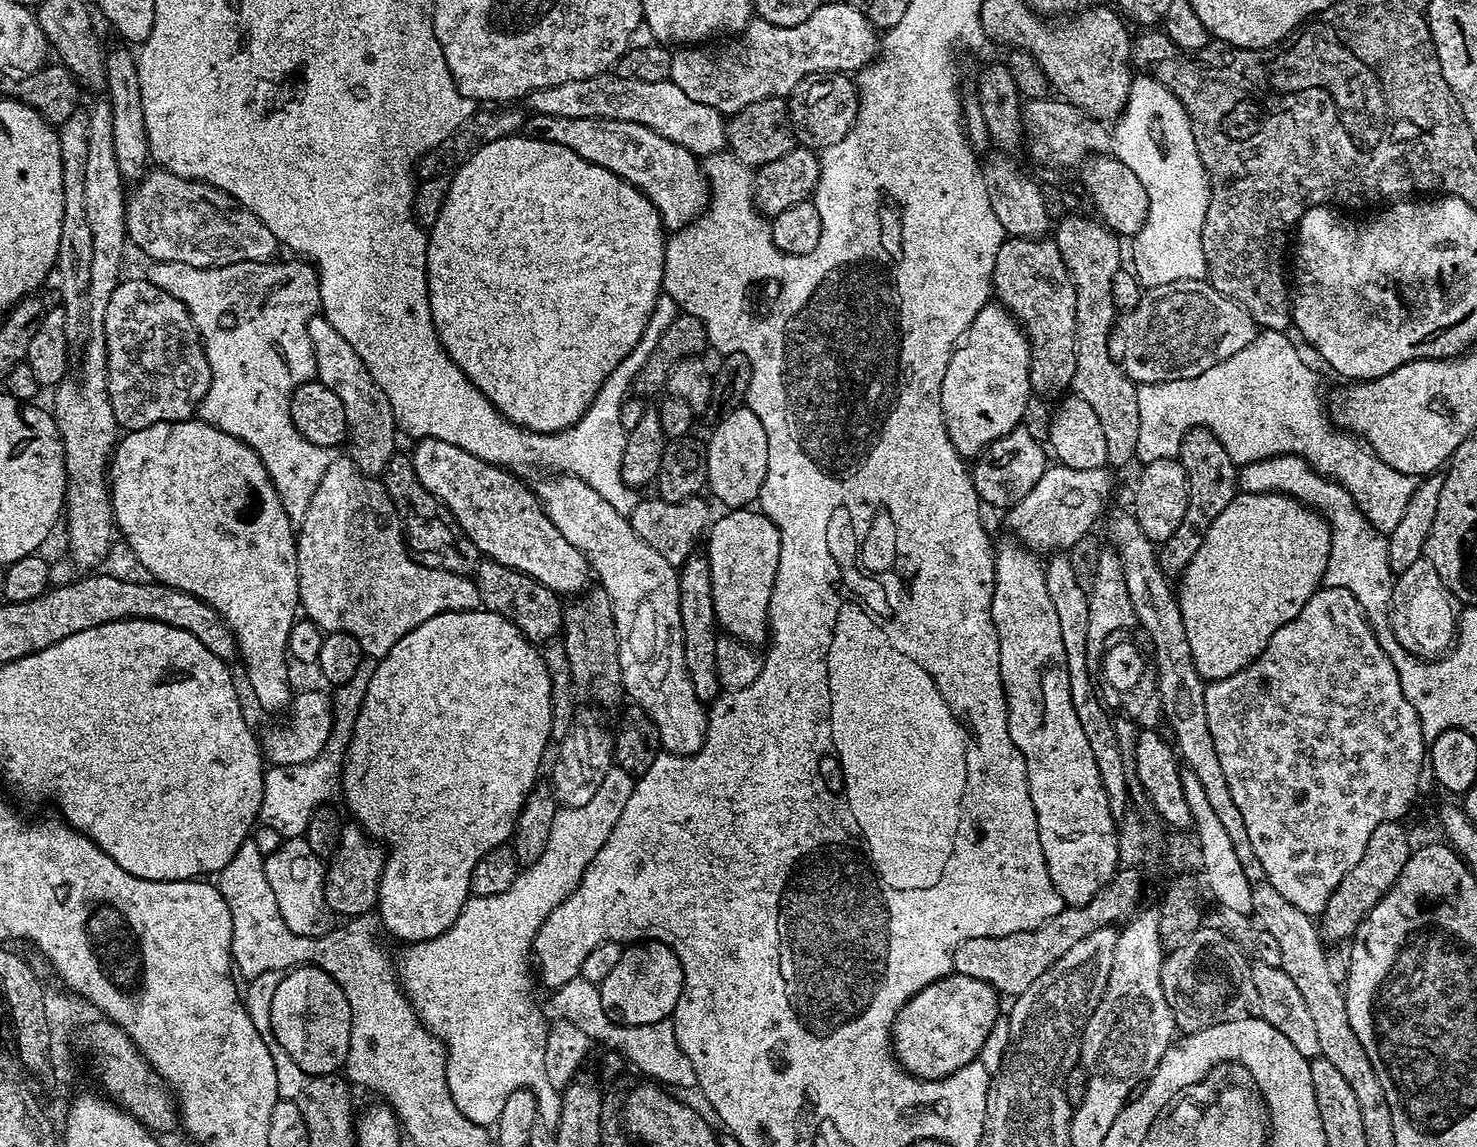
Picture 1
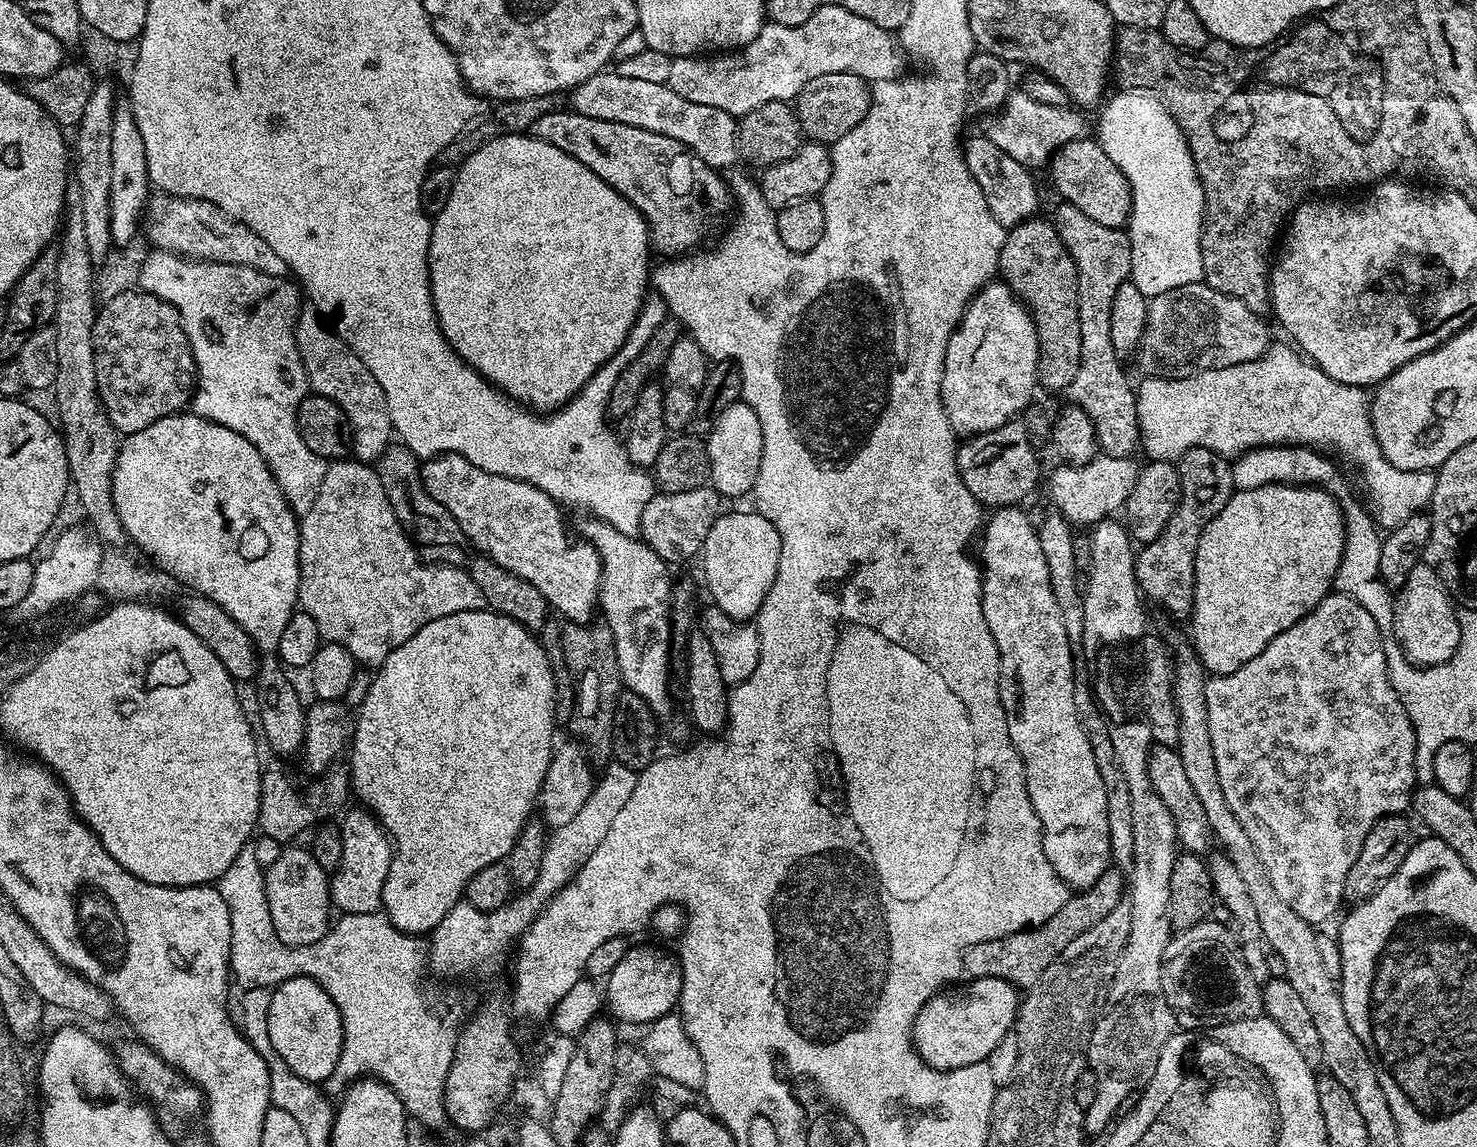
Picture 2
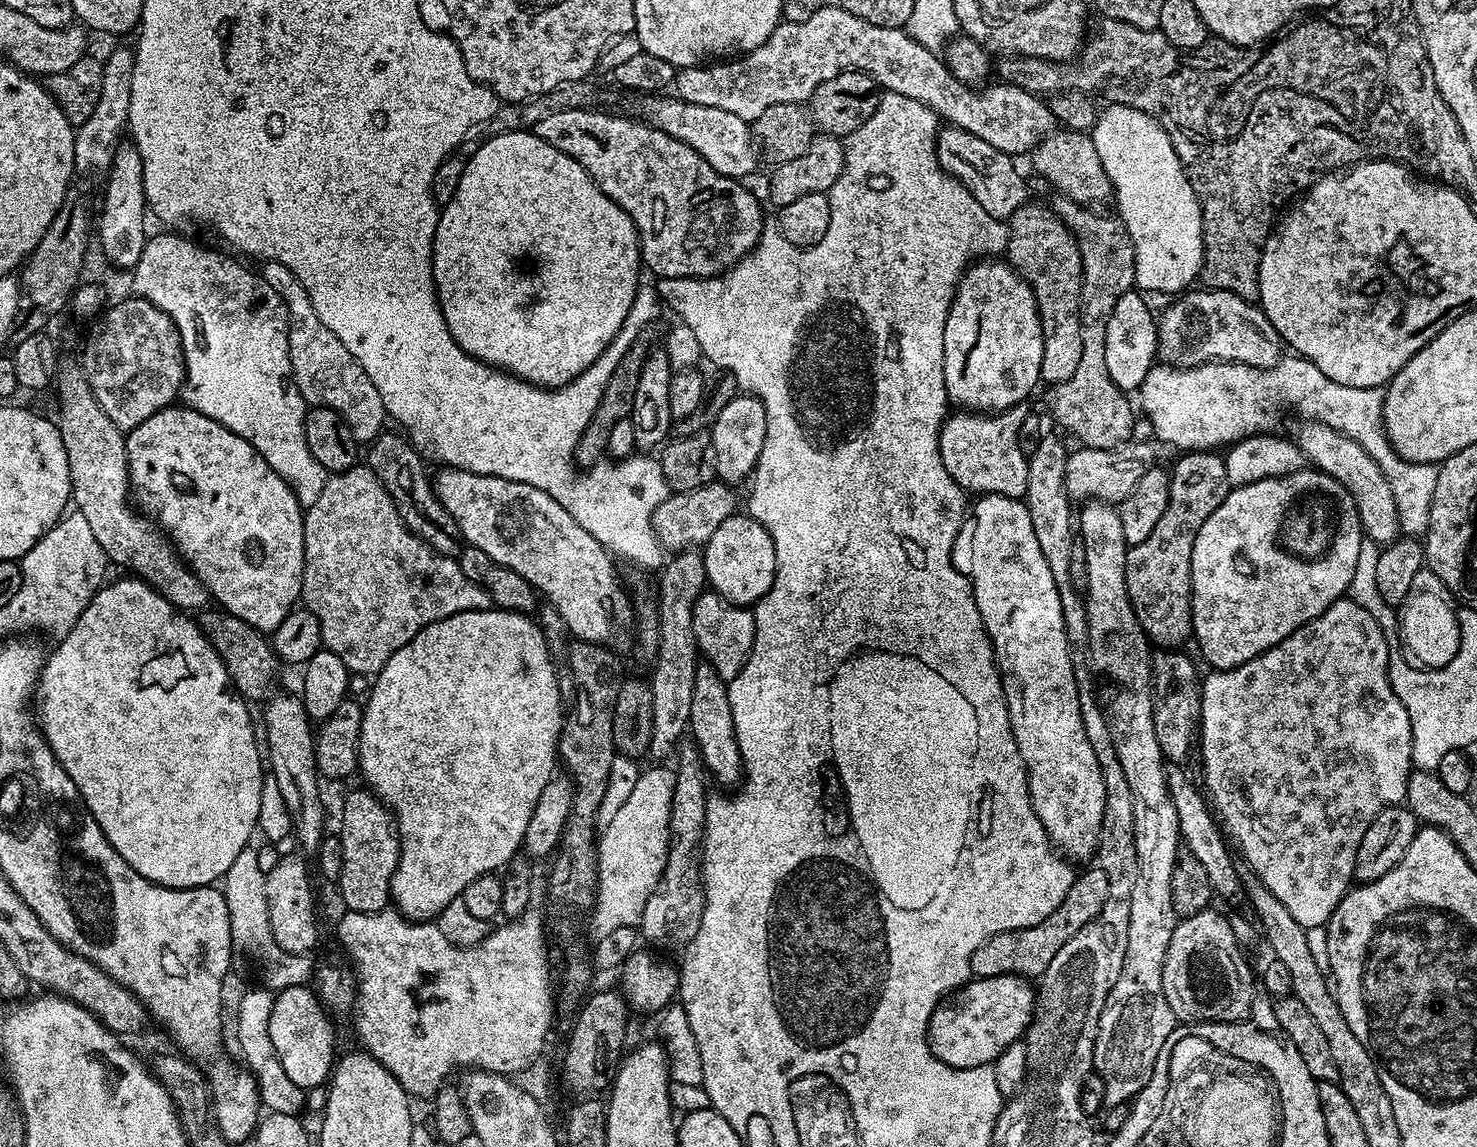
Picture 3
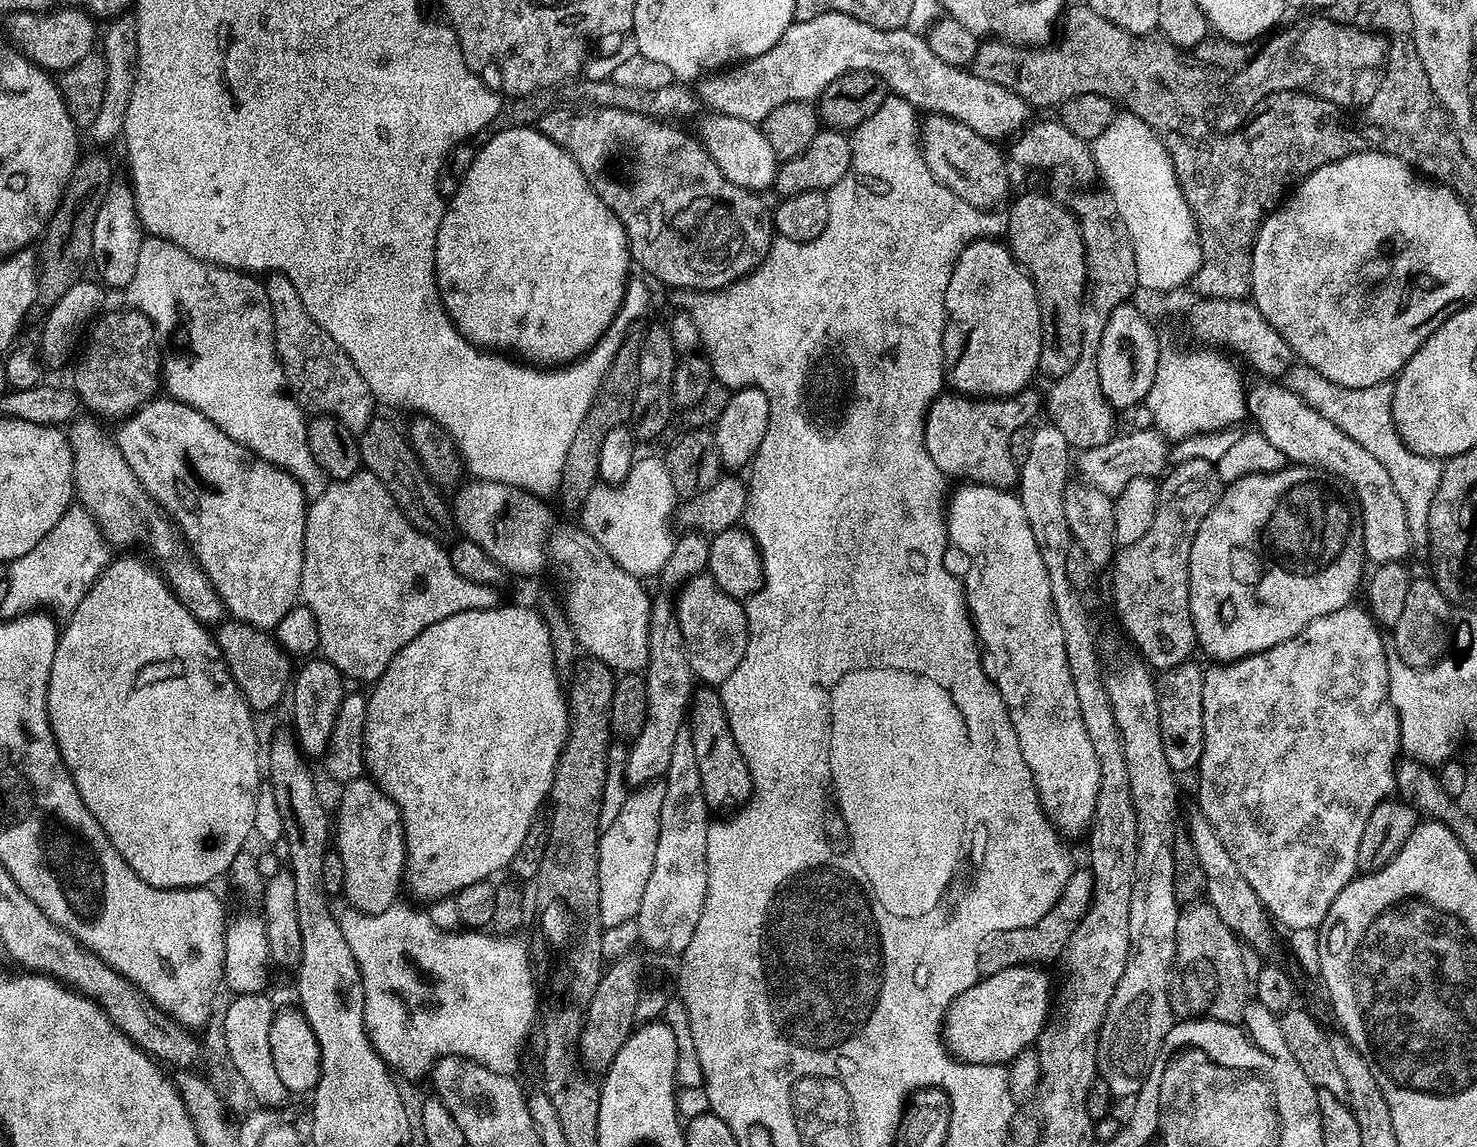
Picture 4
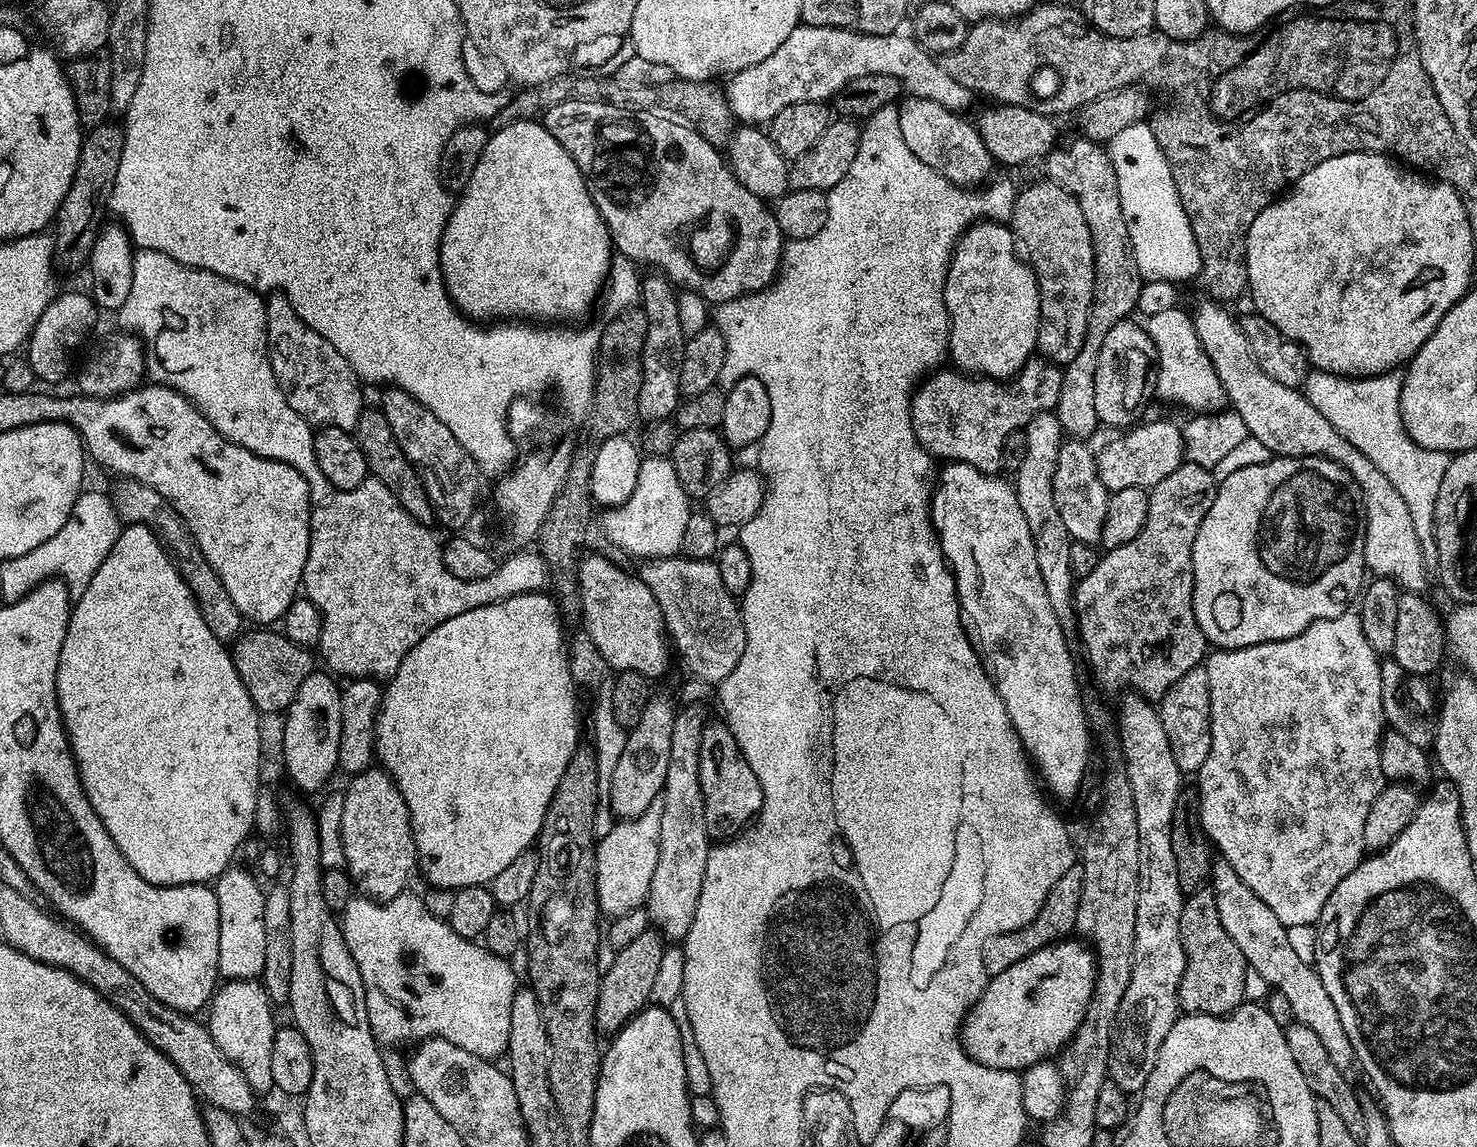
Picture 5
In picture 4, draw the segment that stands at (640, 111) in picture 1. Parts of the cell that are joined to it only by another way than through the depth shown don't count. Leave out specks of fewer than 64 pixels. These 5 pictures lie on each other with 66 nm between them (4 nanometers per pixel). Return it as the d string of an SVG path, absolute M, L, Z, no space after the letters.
M708 114L700 124L698 139L712 155L722 174L726 174L730 182L734 182L734 186L749 188L750 191L760 194L763 193L763 188L771 189L775 185L778 157L770 142L766 142L763 127L742 118Z

